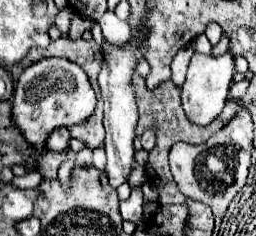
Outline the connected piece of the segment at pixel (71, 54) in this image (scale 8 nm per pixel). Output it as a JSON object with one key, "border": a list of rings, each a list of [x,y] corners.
{"border":[[[60,37],[56,41],[50,41],[50,45],[44,49],[34,47],[26,55],[26,59],[20,63],[20,67],[28,67],[46,57],[66,57],[66,59],[74,61],[76,65],[80,65],[86,71],[90,81],[98,79],[98,71],[102,65],[102,49],[96,41],[84,41],[84,39],[70,41],[70,39]]]}

